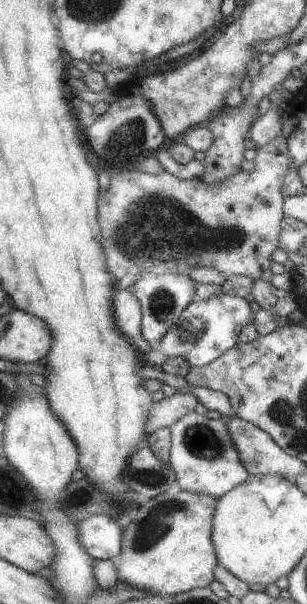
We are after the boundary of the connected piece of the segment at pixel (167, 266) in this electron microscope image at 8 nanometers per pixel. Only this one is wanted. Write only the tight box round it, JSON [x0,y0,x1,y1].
[97,137,291,282]

